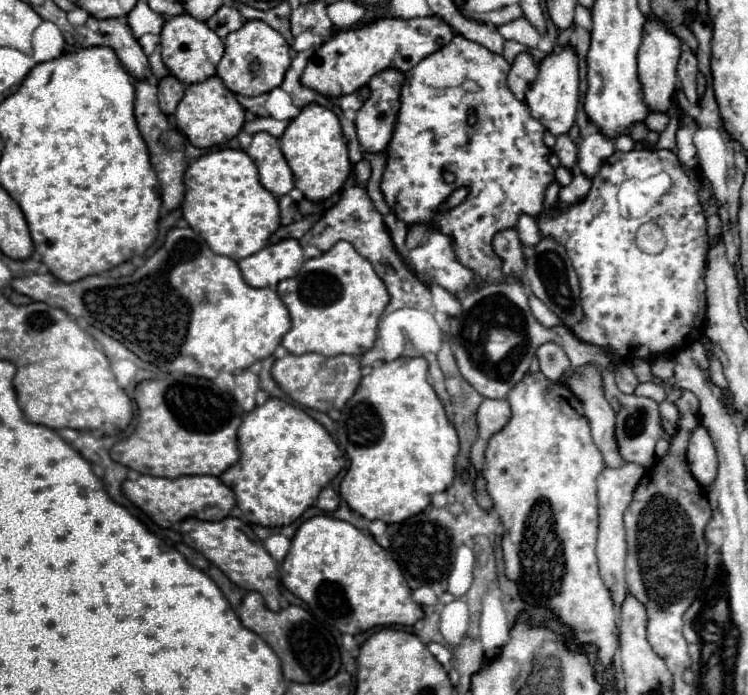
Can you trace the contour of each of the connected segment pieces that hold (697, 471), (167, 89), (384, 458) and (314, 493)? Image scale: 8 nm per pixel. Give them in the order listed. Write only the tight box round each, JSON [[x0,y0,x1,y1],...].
[[687,426,717,484],[159,76,183,114],[337,356,459,524],[219,398,345,528]]

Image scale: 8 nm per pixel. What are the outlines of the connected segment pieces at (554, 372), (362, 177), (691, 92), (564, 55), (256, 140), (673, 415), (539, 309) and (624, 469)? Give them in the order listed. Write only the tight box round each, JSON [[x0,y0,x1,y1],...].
[[537,342,569,382],[353,160,371,184],[677,48,699,106],[525,48,579,138],[247,132,293,196],[659,402,681,428],[529,294,561,328],[597,463,646,606]]

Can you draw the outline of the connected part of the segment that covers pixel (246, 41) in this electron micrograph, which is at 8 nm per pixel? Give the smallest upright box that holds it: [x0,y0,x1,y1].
[217,20,291,96]

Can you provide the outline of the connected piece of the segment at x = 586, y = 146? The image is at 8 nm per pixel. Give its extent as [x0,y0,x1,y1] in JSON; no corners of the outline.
[577,130,615,178]

